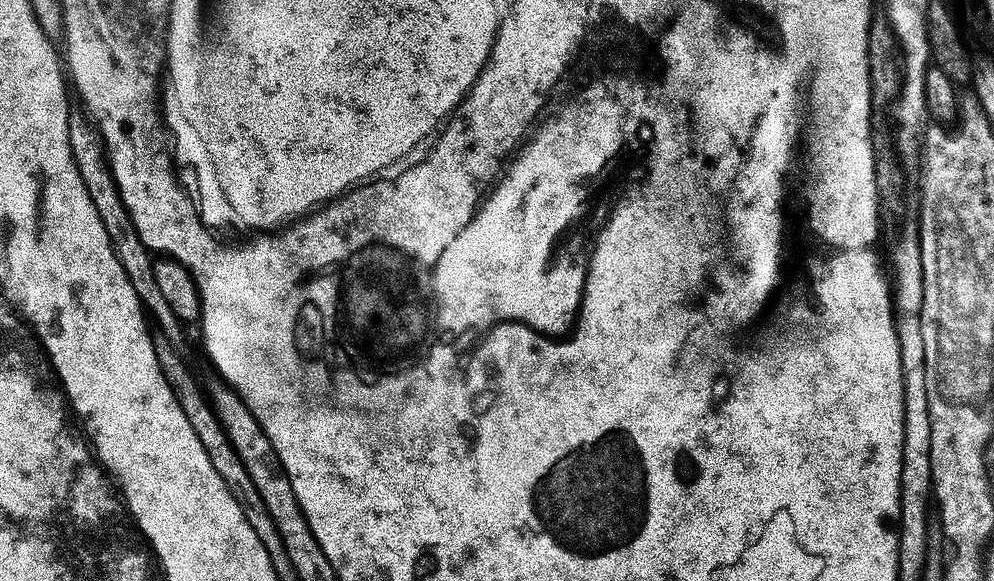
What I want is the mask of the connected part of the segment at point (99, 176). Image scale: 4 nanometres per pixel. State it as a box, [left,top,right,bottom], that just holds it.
[71,115,187,355]

